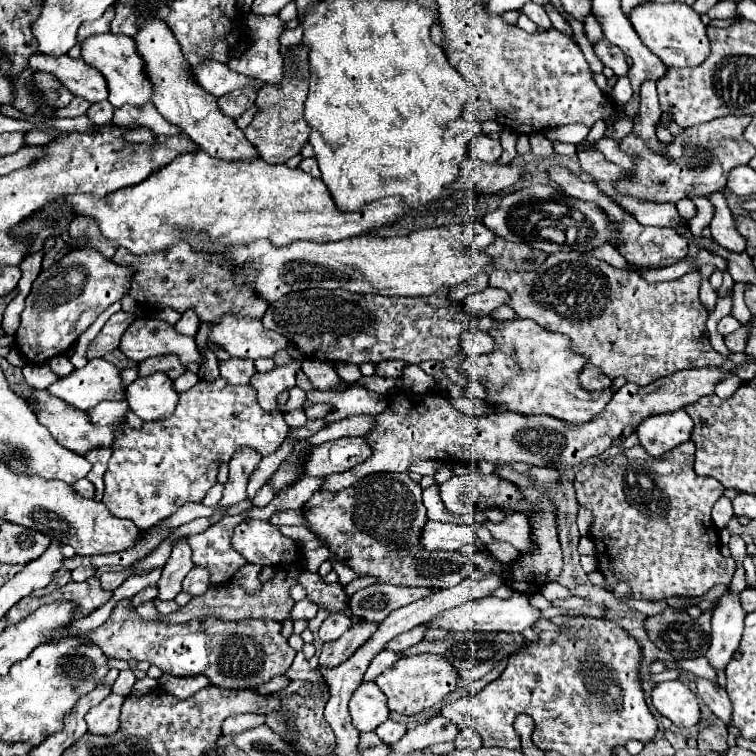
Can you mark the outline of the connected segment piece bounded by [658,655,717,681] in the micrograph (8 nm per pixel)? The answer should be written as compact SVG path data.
M702 655L702 657L696 657L696 659L682 659L682 661L667 661L667 660L658 660L668 669L681 668L688 673L694 673L696 677L706 677L710 681L717 681L717 674L714 669L708 667L708 659Z

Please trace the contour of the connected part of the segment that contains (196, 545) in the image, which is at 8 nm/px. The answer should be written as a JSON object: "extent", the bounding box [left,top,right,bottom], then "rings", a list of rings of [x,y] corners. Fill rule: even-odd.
{"extent":[186,513,246,585],"rings":[[[246,513],[224,517],[220,523],[208,527],[204,533],[186,537],[186,543],[192,547],[194,566],[206,567],[214,585],[228,583],[234,571],[246,563],[246,559],[230,545],[234,527],[242,523],[244,517]]]}

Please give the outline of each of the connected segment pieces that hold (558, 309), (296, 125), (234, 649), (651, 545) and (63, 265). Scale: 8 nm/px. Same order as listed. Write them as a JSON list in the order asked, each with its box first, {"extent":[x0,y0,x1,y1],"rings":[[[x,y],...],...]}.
[{"extent":[490,251,734,385],"rings":[[[562,251],[548,255],[548,259],[530,273],[508,273],[492,271],[490,287],[504,289],[510,295],[510,307],[518,317],[536,321],[548,331],[568,335],[572,339],[572,349],[582,353],[588,363],[602,369],[604,375],[616,379],[626,377],[636,385],[648,385],[660,377],[668,377],[682,369],[702,369],[702,367],[726,367],[734,371],[734,361],[716,353],[708,339],[706,319],[708,311],[698,299],[702,277],[710,277],[712,265],[702,265],[700,271],[686,273],[684,277],[668,283],[646,283],[636,271],[616,269],[604,261],[584,257],[580,251]]]},{"extent":[244,47,308,163],"rings":[[[292,47],[292,55],[296,59],[296,73],[288,75],[284,73],[282,85],[264,85],[258,91],[256,103],[260,107],[260,113],[254,117],[254,121],[244,129],[246,139],[256,147],[258,155],[266,163],[286,163],[290,157],[298,155],[302,145],[308,141],[308,123],[302,115],[304,109],[304,99],[308,93],[308,67],[306,67],[306,47]]]},{"extent":[86,599,296,689],"rings":[[[132,599],[116,603],[114,611],[104,625],[88,631],[86,641],[94,643],[112,659],[138,659],[160,667],[164,673],[190,677],[206,675],[212,685],[226,689],[258,687],[276,675],[284,675],[296,651],[282,637],[282,623],[270,619],[248,619],[248,621],[222,621],[214,617],[192,619],[188,623],[164,623],[144,621],[132,609]]]},{"extent":[574,441,736,601],"rings":[[[690,441],[674,449],[670,475],[658,475],[654,471],[658,461],[660,459],[650,457],[642,445],[636,445],[610,457],[604,463],[604,471],[600,471],[598,461],[596,465],[584,465],[576,473],[574,487],[578,505],[592,513],[590,539],[596,547],[598,571],[606,579],[604,589],[612,593],[618,583],[626,583],[630,587],[630,595],[626,595],[626,599],[660,601],[676,595],[698,597],[710,591],[716,583],[730,585],[736,565],[732,557],[722,557],[718,529],[710,517],[712,505],[722,497],[724,487],[714,477],[698,477],[694,473],[694,445]]]},{"extent":[16,249,134,363],"rings":[[[72,249],[52,267],[42,269],[26,297],[22,323],[16,333],[20,353],[30,363],[46,363],[50,357],[66,353],[104,309],[130,291],[132,277],[134,271],[130,267],[106,259],[96,249]]]}]

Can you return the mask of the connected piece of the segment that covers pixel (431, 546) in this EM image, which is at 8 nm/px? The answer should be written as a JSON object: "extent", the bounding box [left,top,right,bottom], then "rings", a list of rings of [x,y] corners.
{"extent":[420,521,476,551],"rings":[[[426,521],[420,535],[420,545],[426,551],[458,551],[462,545],[474,543],[476,535],[470,525],[452,525],[452,523],[438,523]]]}

